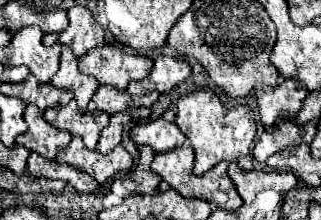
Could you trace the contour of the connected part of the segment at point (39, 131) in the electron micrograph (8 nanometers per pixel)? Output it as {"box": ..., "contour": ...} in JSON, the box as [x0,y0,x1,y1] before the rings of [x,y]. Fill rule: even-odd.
{"box":[16,105,72,159],"contour":[[[26,105],[24,121],[28,123],[28,129],[24,135],[20,135],[16,139],[16,143],[28,147],[34,153],[40,153],[42,157],[54,159],[58,149],[66,147],[72,139],[68,135],[68,131],[60,131],[60,129],[48,125],[36,105]]]}

